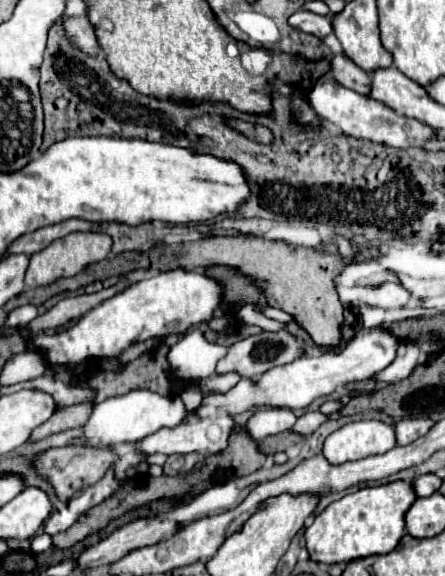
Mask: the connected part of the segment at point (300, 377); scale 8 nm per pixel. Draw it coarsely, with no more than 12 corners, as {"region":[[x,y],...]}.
{"region":[[387,326],[341,350],[301,356],[259,380],[241,378],[203,406],[231,416],[255,408],[307,408],[395,360]]}

